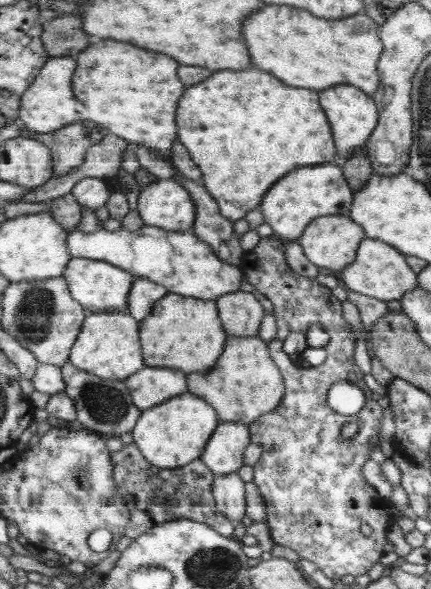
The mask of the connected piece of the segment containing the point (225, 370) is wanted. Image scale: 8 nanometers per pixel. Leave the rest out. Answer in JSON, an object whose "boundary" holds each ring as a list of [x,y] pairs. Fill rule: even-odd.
{"boundary":[[[230,336],[230,343],[226,343],[226,355],[218,359],[218,367],[212,367],[206,373],[190,373],[189,389],[190,393],[202,395],[202,399],[210,399],[210,403],[214,403],[220,422],[240,422],[248,426],[262,417],[262,414],[277,409],[285,392],[285,383],[279,367],[270,357],[266,342],[258,336]]]}

